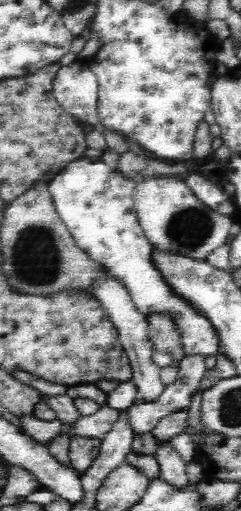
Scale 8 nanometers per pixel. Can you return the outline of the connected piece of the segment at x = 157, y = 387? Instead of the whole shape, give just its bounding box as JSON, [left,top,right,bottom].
[94,274,166,402]

